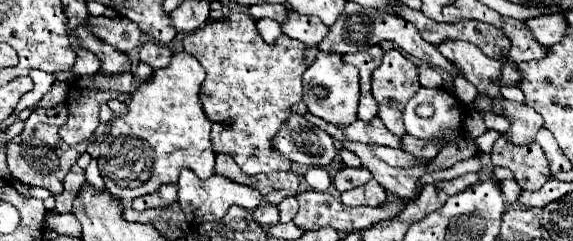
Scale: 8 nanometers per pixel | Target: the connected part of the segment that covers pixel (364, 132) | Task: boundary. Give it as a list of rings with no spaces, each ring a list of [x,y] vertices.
[[[310,112],[304,114],[304,118],[312,124],[316,124],[318,128],[322,128],[324,132],[328,132],[334,140],[338,142],[364,142],[364,144],[380,144],[380,146],[390,146],[390,148],[400,148],[400,138],[392,136],[384,124],[380,124],[380,118],[374,118],[370,122],[362,122],[356,120],[350,126],[336,126],[336,124],[328,124],[326,120],[312,116]]]

